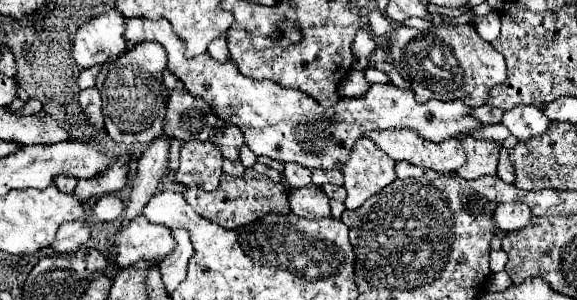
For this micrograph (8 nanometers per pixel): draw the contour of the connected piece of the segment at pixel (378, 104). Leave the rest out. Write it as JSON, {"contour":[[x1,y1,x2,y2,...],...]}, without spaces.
{"contour":[[126,19,126,39,134,45,140,41,156,41,168,53,168,69,184,83,184,87,214,105,220,119,234,123,242,133,246,145,254,155,264,155,280,163,298,163,310,171,314,169,342,169,350,159,352,145,372,129,414,129,418,137,426,141,442,141,456,137,460,133,470,133,480,123,470,115,470,107,462,101,428,101,416,103,414,93,408,89,398,89,392,83,370,85,368,93,358,99,340,99,334,107,324,111,314,99,302,91,278,87,270,81,246,79,236,63,230,59,226,63,214,61,208,53,186,59,184,43,178,41,170,23,166,19]]}

